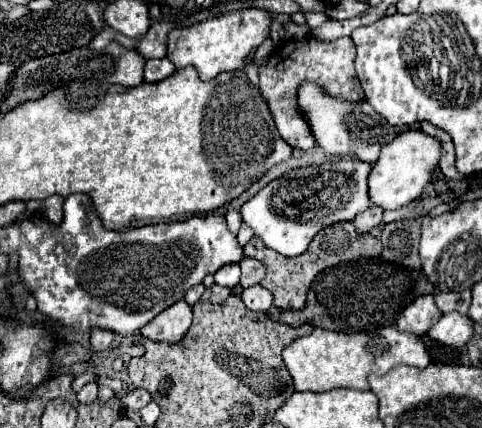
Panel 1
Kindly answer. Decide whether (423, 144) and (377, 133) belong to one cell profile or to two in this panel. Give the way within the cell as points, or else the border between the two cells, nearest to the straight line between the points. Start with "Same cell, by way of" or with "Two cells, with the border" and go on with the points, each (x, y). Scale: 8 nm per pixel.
Two cells, with the border (371, 165), (375, 164), (376, 160), (378, 160), (382, 146), (392, 142), (392, 140), (394, 140), (394, 138), (397, 135)

